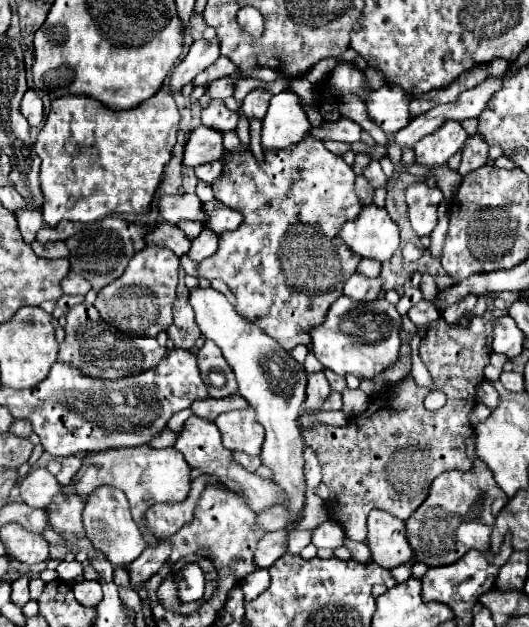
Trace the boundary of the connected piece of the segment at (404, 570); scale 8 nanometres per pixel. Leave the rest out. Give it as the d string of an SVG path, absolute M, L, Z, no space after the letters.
M411 557L411 559L409 559L409 563L405 561L403 565L393 568L391 573L393 573L395 581L397 581L397 583L401 583L401 581L407 581L407 579L411 577L411 569L413 569L413 565L415 565L415 563L417 563L417 559L415 559L415 557Z

